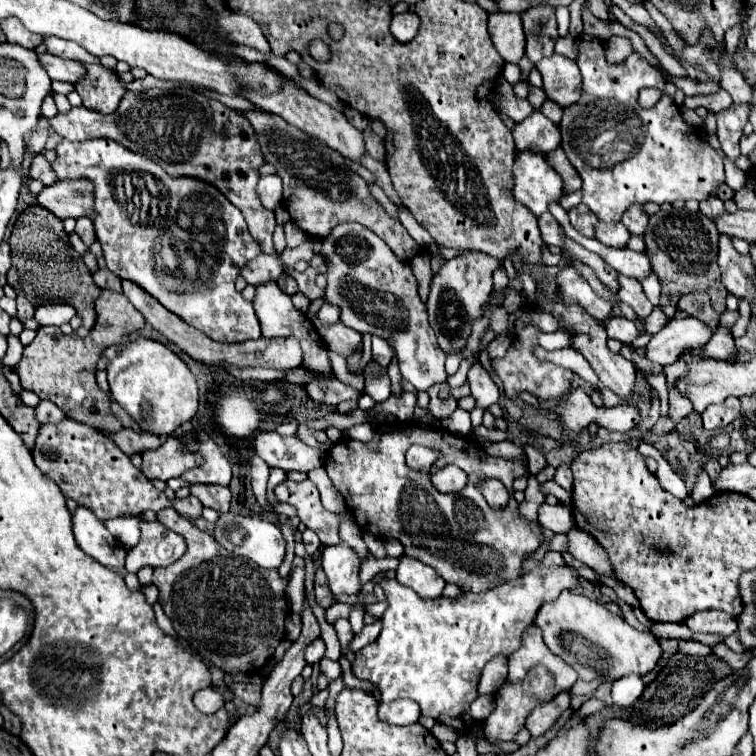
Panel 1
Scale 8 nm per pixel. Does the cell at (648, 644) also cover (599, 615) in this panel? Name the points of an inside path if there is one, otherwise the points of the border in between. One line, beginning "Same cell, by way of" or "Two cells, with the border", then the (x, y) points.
Same cell, by way of (624, 635)

